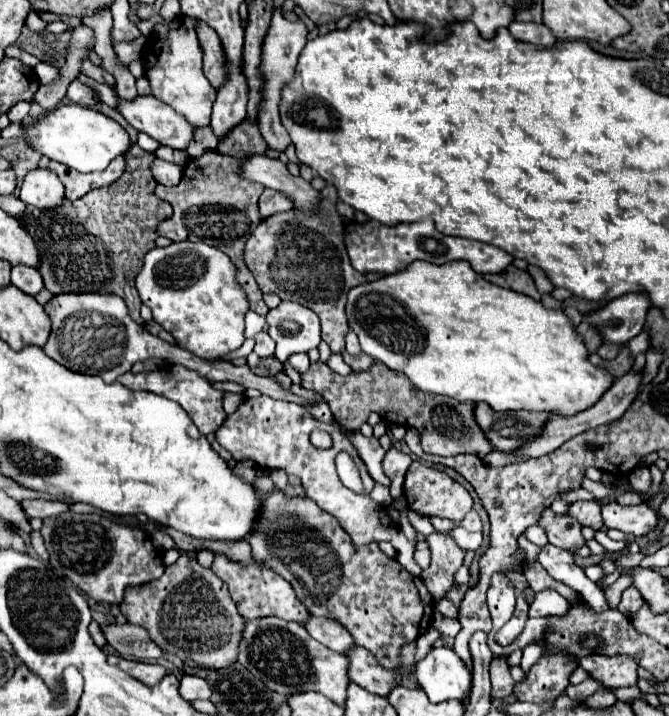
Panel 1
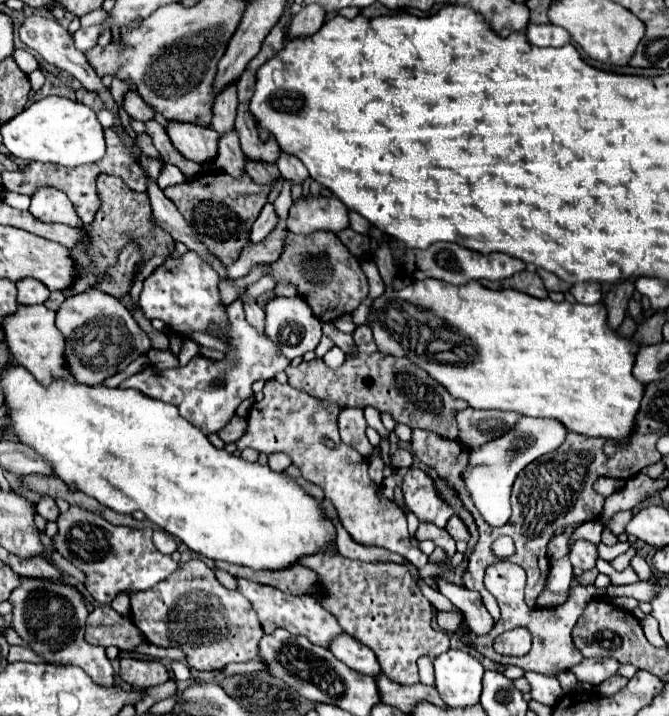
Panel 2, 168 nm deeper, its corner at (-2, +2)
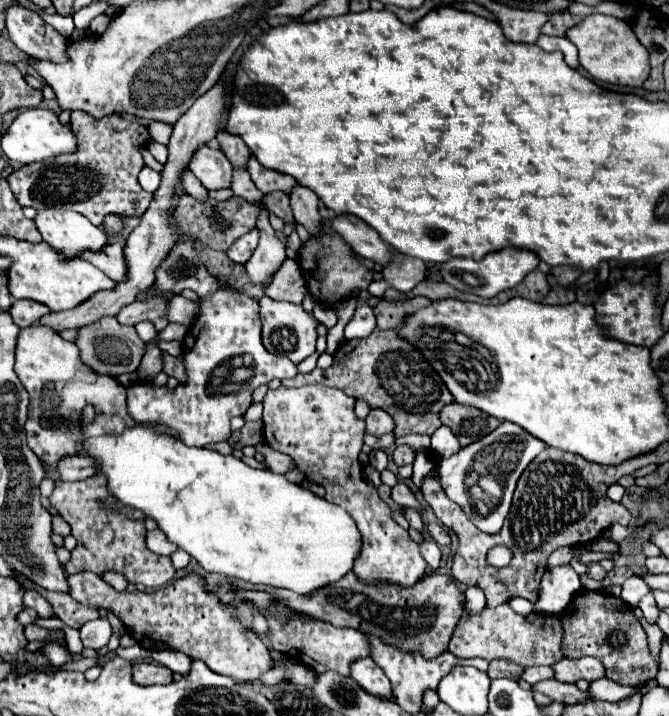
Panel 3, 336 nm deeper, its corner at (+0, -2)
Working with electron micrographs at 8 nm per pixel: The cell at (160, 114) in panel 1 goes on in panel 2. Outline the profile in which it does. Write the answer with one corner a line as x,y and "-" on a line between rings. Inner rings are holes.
168,120
166,134
172,146
198,164
216,158
216,142
218,132
214,128
204,128
198,124
186,124
180,120

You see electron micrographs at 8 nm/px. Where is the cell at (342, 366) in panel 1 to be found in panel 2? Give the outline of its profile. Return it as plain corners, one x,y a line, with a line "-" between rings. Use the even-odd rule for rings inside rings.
332,346
332,348
326,352
324,362
326,362
330,368
340,368
340,366
346,362
346,354
344,354
338,346

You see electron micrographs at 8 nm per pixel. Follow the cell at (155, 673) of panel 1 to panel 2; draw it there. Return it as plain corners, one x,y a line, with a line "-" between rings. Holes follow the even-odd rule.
122,658
120,660
120,678
124,682
128,682
132,688
142,690
142,688
164,684
170,676
162,662

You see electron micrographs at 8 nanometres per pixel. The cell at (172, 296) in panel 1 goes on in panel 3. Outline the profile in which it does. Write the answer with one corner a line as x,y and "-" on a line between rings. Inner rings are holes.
146,296
142,300
134,300
132,304
124,306
118,314
116,314
116,320
120,324
126,324
126,326
134,326
142,320
150,320
154,322
156,330
162,332
166,326
168,326
168,320
164,318
166,314
166,306
168,306
168,298
166,296

